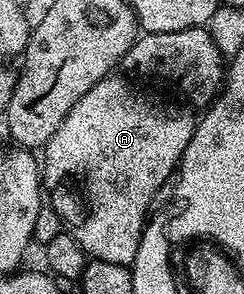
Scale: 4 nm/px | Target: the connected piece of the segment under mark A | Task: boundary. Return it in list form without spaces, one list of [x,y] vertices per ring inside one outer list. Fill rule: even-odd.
[[[116,76],[101,79],[70,107],[42,150],[42,175],[50,175],[52,169],[54,191],[68,191],[77,185],[70,191],[76,213],[62,221],[87,256],[131,266],[150,217],[150,201],[162,183],[173,180],[197,118],[192,117],[191,108],[155,101],[139,93],[127,76]]]

